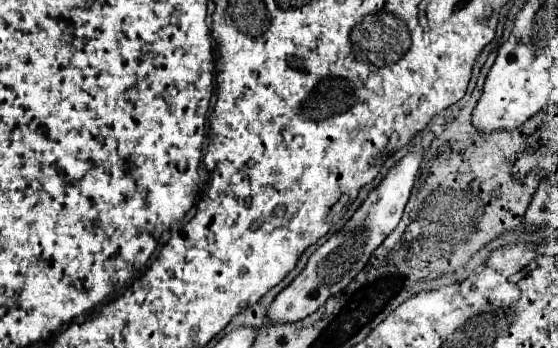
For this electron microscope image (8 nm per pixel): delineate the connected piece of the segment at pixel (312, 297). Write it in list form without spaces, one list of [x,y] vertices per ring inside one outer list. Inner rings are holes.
[[[418,147],[410,151],[406,157],[402,157],[394,167],[390,167],[382,183],[368,193],[366,201],[356,209],[352,219],[342,227],[344,233],[332,235],[324,245],[320,245],[314,251],[314,255],[310,255],[304,271],[284,291],[280,291],[274,303],[268,307],[268,317],[272,323],[288,323],[288,321],[292,323],[308,317],[320,305],[324,305],[328,297],[342,291],[358,275],[360,269],[364,269],[364,265],[368,263],[376,247],[388,237],[388,233],[396,229],[404,213],[404,207],[408,203],[410,191],[414,187],[422,157],[424,157],[424,149]]]

